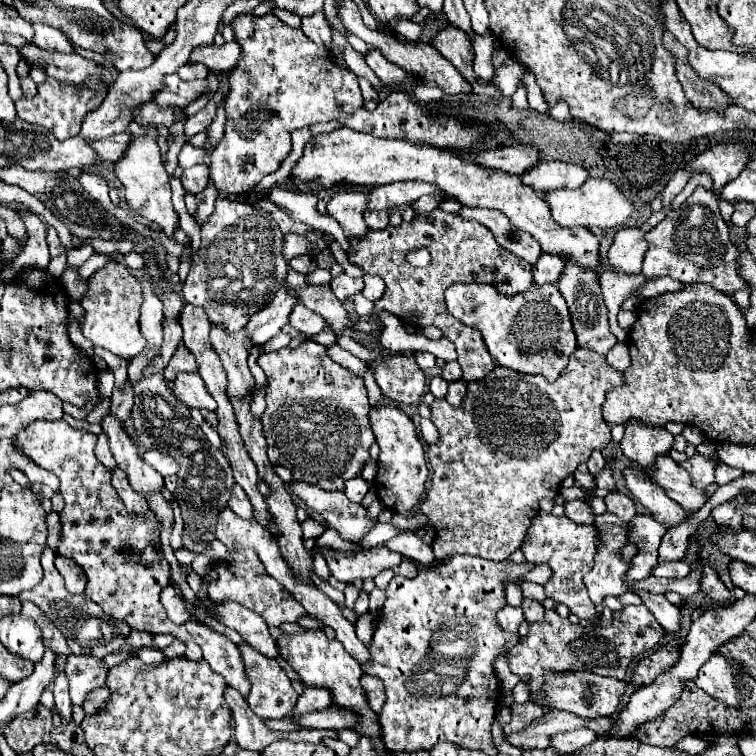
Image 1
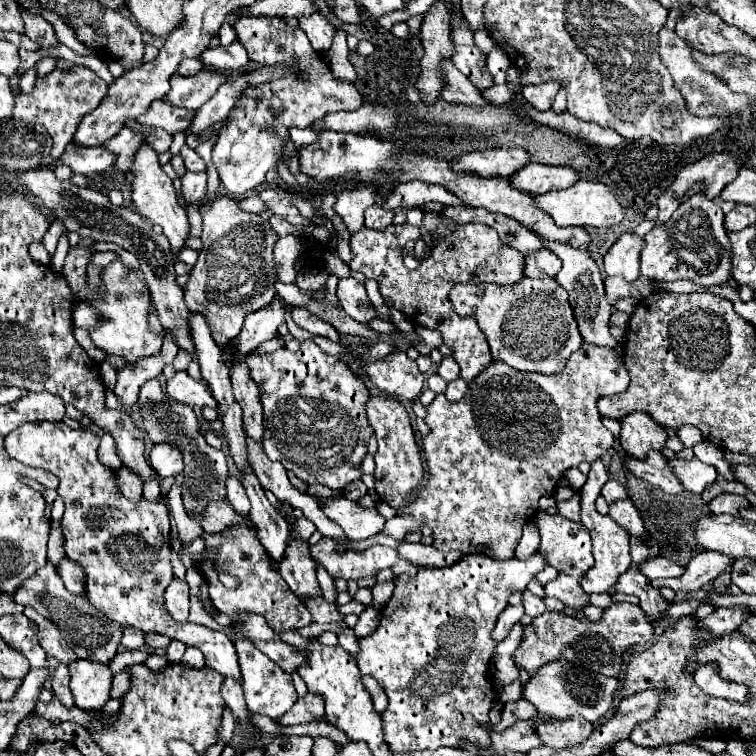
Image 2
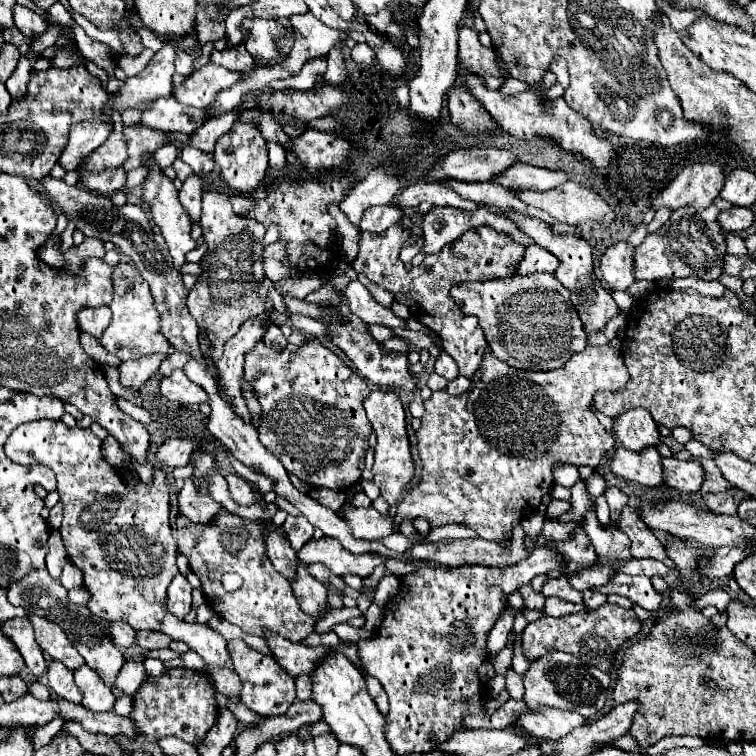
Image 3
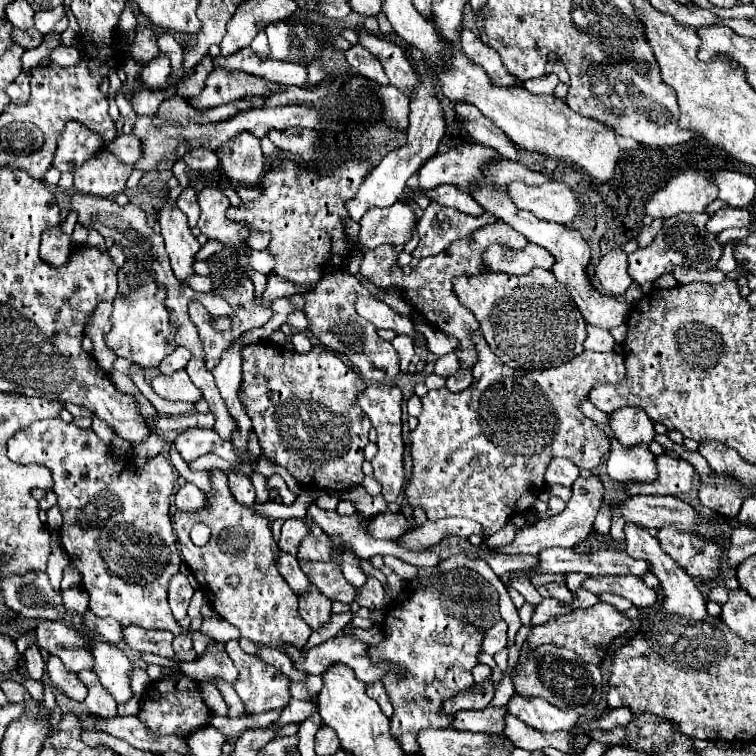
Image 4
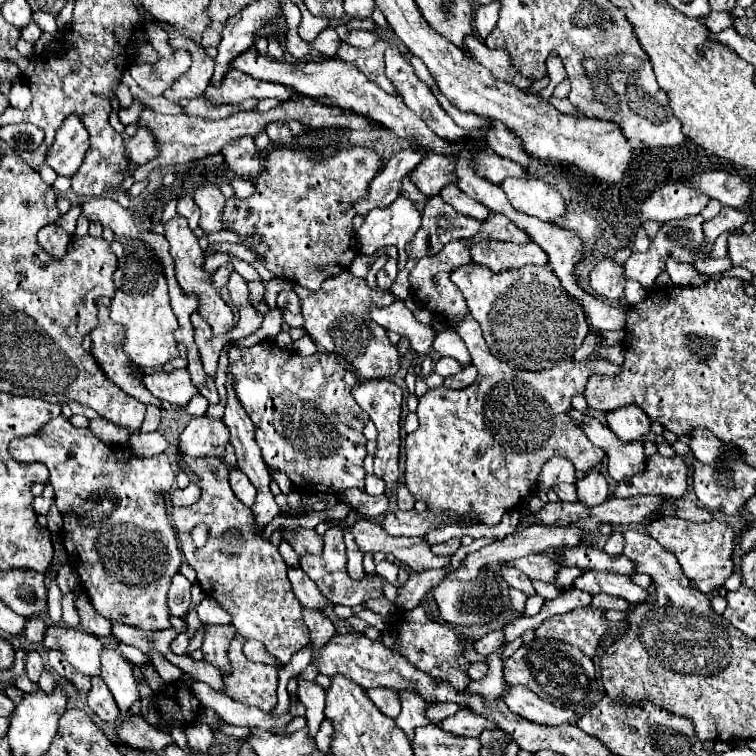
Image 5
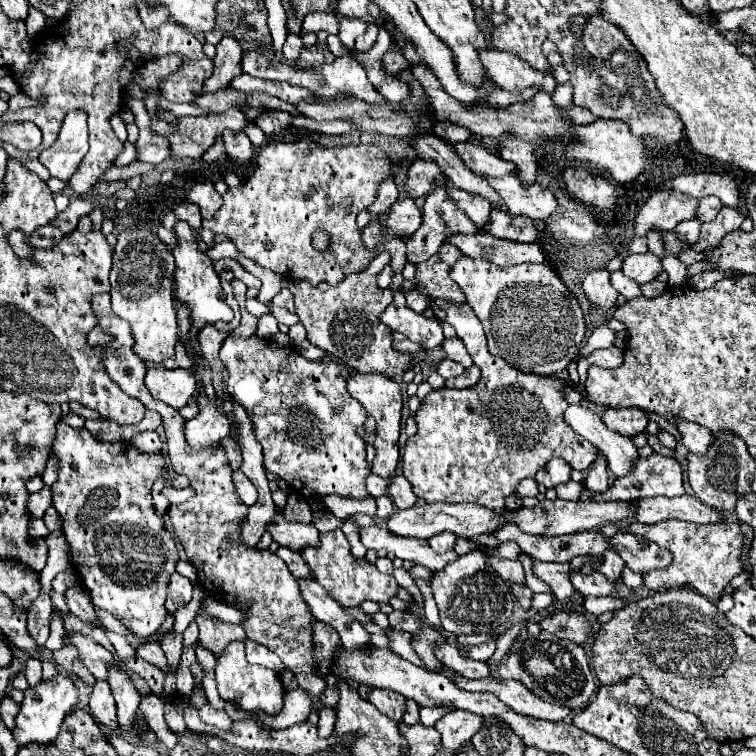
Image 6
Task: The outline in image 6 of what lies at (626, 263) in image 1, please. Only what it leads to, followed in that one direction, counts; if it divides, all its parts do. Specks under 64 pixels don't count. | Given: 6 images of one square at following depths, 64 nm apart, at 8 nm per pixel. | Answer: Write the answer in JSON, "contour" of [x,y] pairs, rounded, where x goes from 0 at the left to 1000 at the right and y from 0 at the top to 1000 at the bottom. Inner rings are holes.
{"contour":[[[804,354],[783,357],[772,368],[772,376],[770,376],[780,402],[786,407],[791,407],[794,413],[804,413],[815,402],[815,397],[820,392],[820,386],[807,376],[807,365],[810,365],[810,360]]]}

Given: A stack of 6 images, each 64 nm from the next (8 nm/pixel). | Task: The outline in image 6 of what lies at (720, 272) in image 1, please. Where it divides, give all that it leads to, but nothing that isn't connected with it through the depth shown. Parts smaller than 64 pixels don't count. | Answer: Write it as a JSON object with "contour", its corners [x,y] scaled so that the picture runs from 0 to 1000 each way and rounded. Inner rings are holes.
{"contour":[[[915,288],[915,291],[905,291],[899,294],[894,302],[876,307],[876,320],[884,336],[892,336],[894,341],[905,333],[913,331],[915,323],[923,320],[923,310],[926,310],[926,291]],[[862,333],[833,336],[825,344],[823,360],[844,376],[857,376],[857,373],[868,370],[868,365],[876,360],[876,344]]]}

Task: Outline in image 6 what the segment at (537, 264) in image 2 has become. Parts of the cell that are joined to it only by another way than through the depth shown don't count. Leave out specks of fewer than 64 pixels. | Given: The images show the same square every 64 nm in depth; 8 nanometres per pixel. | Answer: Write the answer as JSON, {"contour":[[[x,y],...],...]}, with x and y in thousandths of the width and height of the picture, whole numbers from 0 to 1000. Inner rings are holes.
{"contour":[[[630,307],[627,315],[614,315],[608,310],[603,315],[593,315],[593,320],[606,325],[614,333],[614,339],[643,344],[656,352],[722,347],[722,339],[709,320],[688,323],[688,320],[677,320],[677,317],[659,317],[659,315],[651,315],[648,310],[638,310],[638,307]]]}

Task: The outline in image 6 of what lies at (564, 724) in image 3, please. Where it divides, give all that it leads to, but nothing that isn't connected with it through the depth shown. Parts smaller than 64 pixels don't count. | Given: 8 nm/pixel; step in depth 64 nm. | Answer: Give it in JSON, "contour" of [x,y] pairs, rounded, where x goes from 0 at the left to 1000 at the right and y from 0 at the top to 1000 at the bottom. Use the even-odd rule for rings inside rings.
{"contour":[[[603,892],[603,897],[598,894],[598,902],[619,915],[651,915],[656,918],[669,934],[675,934],[680,942],[693,944],[693,947],[704,947],[712,952],[728,952],[728,955],[743,955],[749,947],[757,944],[757,939],[751,939],[749,934],[735,934],[735,931],[725,931],[720,926],[714,926],[712,921],[706,921],[690,902],[669,902],[669,899],[619,899],[608,892]]]}

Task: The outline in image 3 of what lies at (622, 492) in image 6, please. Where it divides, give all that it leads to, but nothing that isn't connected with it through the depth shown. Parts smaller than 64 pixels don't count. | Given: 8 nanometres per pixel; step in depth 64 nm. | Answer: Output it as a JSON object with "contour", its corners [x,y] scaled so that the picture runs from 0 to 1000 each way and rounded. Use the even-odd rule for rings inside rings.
{"contour":[[[878,606],[878,632],[884,643],[899,648],[899,651],[923,651],[931,638],[931,616],[921,608],[897,608],[897,606]]]}

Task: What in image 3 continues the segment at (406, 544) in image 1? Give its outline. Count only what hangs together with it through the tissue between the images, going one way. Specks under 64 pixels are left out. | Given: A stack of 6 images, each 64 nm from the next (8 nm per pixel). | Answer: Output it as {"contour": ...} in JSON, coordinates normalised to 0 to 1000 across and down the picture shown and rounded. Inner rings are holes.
{"contour":[[[689,693],[677,701],[679,720],[672,728],[661,728],[653,717],[646,714],[598,714],[598,717],[556,718],[537,728],[537,735],[550,741],[574,743],[577,749],[603,751],[614,743],[646,743],[648,749],[672,749],[696,738],[698,730],[693,728],[694,705]]]}

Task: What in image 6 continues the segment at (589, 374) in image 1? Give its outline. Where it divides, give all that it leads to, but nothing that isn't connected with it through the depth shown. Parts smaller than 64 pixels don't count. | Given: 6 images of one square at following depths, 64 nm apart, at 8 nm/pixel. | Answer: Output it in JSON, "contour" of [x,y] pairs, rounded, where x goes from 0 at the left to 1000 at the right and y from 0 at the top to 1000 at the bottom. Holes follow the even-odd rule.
{"contour":[[[574,397],[571,410],[577,421],[590,423],[603,437],[606,447],[616,455],[616,463],[622,466],[627,481],[638,489],[638,500],[632,508],[616,516],[598,516],[598,513],[571,516],[550,542],[548,550],[553,558],[553,571],[537,585],[532,619],[534,619],[534,632],[545,640],[545,651],[553,659],[561,659],[566,667],[624,664],[661,680],[669,672],[669,659],[683,653],[685,640],[693,632],[706,632],[709,624],[728,606],[733,603],[746,606],[762,622],[778,622],[786,614],[786,608],[794,603],[791,601],[794,595],[783,590],[778,582],[767,579],[767,574],[762,574],[746,558],[746,542],[751,540],[746,519],[762,511],[757,503],[749,503],[735,495],[728,495],[728,497],[696,495],[677,487],[669,476],[651,471],[643,463],[643,447],[640,447],[635,423],[616,402],[601,405],[585,397]]]}

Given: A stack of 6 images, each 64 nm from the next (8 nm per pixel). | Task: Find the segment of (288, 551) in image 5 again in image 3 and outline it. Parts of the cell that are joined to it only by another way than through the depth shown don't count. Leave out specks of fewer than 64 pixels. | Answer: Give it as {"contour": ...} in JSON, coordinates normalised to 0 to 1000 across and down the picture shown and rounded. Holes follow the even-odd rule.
{"contour":[[[381,683],[376,690],[376,701],[381,701],[381,714],[386,717],[389,728],[397,728],[415,704],[415,696],[402,683]]]}

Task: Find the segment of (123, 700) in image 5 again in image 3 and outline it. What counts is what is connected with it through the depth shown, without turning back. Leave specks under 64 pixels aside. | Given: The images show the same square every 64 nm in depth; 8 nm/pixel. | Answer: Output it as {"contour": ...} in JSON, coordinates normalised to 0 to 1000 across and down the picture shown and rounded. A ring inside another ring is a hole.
{"contour":[[[61,751],[42,754],[42,759],[37,759],[37,765],[29,765],[26,770],[16,770],[16,775],[11,775],[11,796],[16,796],[19,802],[29,802],[37,810],[53,812],[56,817],[63,817],[63,820],[74,823],[90,839],[95,854],[106,862],[106,868],[114,873],[114,878],[132,889],[132,894],[138,897],[138,902],[151,913],[153,923],[161,921],[151,910],[151,897],[153,897],[156,886],[164,878],[164,865],[148,849],[146,823],[127,820],[127,815],[116,807],[116,802],[103,802],[103,799],[93,796],[90,780],[77,767],[71,767],[63,759]]]}

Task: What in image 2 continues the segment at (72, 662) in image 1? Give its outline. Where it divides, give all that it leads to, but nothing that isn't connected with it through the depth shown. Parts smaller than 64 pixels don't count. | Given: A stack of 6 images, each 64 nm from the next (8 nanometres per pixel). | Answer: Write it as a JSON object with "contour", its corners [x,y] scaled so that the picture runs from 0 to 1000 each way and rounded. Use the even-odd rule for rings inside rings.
{"contour":[[[101,873],[90,884],[98,931],[108,939],[135,937],[146,923],[146,907],[151,894],[146,884],[122,873]]]}

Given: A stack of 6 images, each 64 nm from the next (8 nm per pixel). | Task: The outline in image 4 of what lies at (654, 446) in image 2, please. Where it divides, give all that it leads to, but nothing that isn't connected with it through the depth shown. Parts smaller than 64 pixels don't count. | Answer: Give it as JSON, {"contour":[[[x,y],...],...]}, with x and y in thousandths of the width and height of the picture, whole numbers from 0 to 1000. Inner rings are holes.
{"contour":[[[825,540],[815,542],[815,548],[807,548],[807,566],[812,571],[812,579],[831,593],[860,587],[868,577],[865,558],[847,540]]]}

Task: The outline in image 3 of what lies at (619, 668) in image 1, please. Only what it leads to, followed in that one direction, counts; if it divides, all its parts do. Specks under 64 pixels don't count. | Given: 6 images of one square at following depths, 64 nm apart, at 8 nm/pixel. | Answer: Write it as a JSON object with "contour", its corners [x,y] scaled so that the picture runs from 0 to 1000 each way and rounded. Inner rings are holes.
{"contour":[[[799,799],[791,807],[780,807],[780,810],[751,812],[743,817],[717,815],[709,823],[701,823],[690,836],[690,862],[701,876],[733,860],[751,862],[765,868],[772,878],[788,881],[791,886],[807,892],[817,857],[828,847],[844,841],[847,836],[849,836],[849,823],[836,804],[823,804],[817,799]]]}

